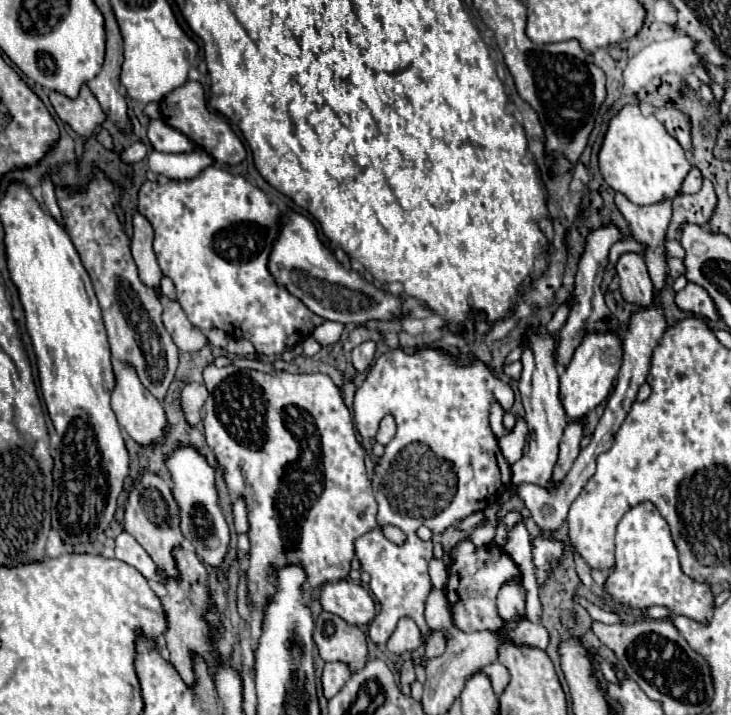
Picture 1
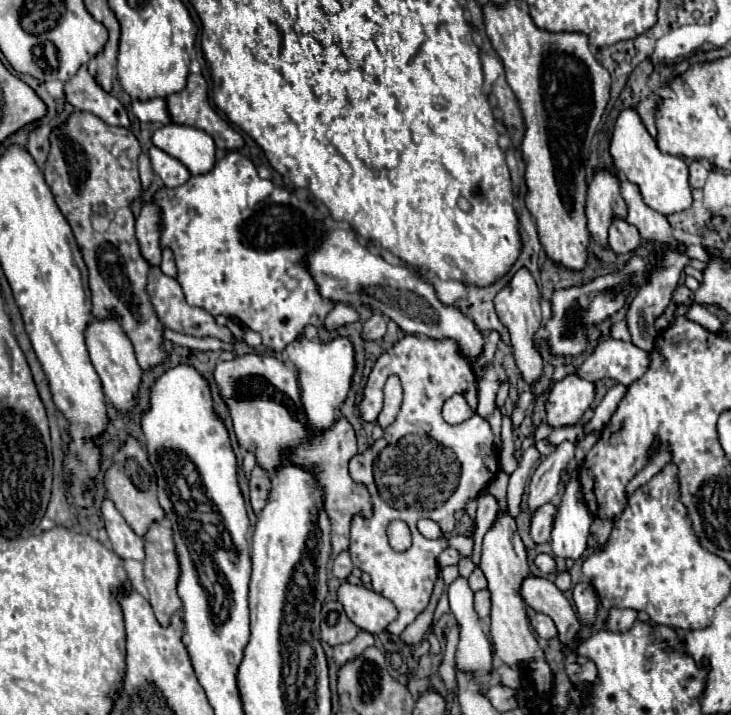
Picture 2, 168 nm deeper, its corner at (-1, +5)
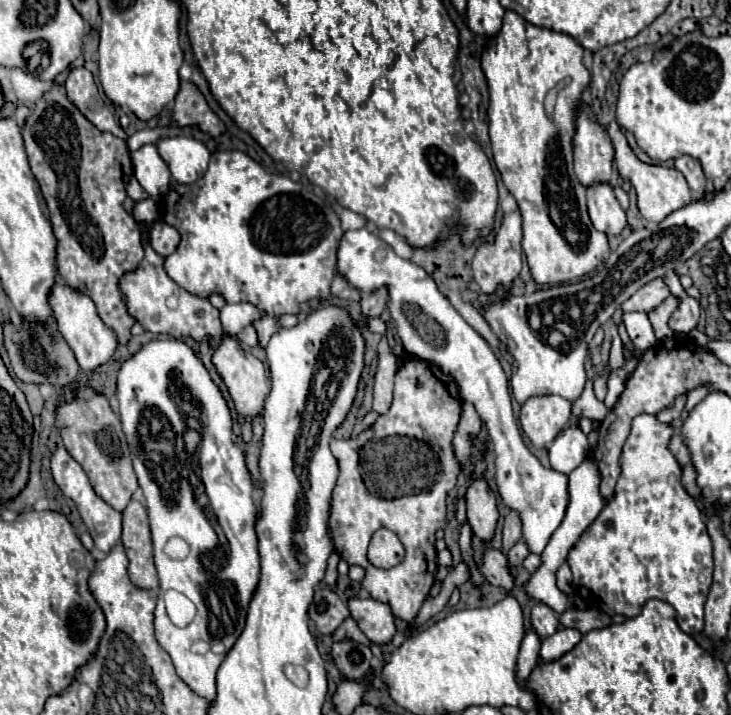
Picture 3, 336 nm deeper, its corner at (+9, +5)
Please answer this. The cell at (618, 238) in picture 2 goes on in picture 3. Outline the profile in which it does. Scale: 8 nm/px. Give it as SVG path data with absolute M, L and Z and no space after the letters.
M594 184L586 190L588 212L596 230L606 236L618 236L626 228L626 212L620 208L612 186Z

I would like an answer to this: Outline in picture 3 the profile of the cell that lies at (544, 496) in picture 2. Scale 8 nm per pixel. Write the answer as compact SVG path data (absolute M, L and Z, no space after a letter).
M510 510L506 520L504 520L504 530L502 530L504 548L508 550L520 538L522 538L522 520L520 520L520 514L516 510Z

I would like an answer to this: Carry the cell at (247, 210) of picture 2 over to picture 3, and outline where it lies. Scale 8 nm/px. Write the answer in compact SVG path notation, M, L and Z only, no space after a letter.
M238 150L214 152L212 158L210 158L210 166L208 166L206 174L200 180L196 180L190 186L186 186L186 184L174 184L170 188L170 192L168 192L168 196L162 202L162 218L164 218L164 222L170 224L170 226L174 226L180 232L180 236L182 236L176 252L170 254L170 256L166 256L164 268L166 268L168 276L178 286L182 286L186 292L190 292L190 294L194 294L198 298L210 298L212 294L220 294L228 304L248 302L248 304L256 306L262 312L262 316L254 322L254 328L258 332L258 346L266 348L266 344L272 338L272 334L282 328L278 324L280 316L284 316L284 314L298 314L300 312L300 304L304 304L308 300L314 300L314 298L328 298L330 296L330 284L332 284L334 270L336 270L336 248L338 248L338 242L340 242L340 238L344 234L342 228L338 226L340 218L338 218L338 214L330 206L332 204L326 202L326 200L316 200L314 194L312 194L312 190L310 190L310 194L304 194L304 198L302 198L302 184L300 182L294 182L288 176L280 176L280 174L272 176L272 174L264 172L264 168L260 164L256 164L244 152L238 152Z

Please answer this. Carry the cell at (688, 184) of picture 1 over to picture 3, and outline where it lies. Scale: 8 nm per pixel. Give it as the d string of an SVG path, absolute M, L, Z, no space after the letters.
M680 156L680 158L676 158L674 168L684 174L686 182L688 182L688 186L690 186L692 190L698 192L698 190L704 188L704 180L706 180L706 178L704 178L704 172L702 172L698 160L694 160L692 156Z

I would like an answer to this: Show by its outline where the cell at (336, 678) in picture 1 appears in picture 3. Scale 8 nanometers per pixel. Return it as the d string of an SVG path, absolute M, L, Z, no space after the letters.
M346 618L342 622L342 626L332 634L334 642L340 642L340 640L354 640L354 642L360 642L364 646L370 646L372 642L362 634L362 630L356 626L356 622L352 618Z

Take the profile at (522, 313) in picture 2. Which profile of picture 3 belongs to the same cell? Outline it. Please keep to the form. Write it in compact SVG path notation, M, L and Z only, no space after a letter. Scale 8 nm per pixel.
M508 212L504 214L502 226L494 238L494 244L484 244L478 248L474 260L472 260L472 272L474 272L474 282L478 284L478 288L484 294L494 294L498 288L504 290L504 294L510 290L512 282L516 280L516 276L520 274L522 268L522 220L518 212Z

